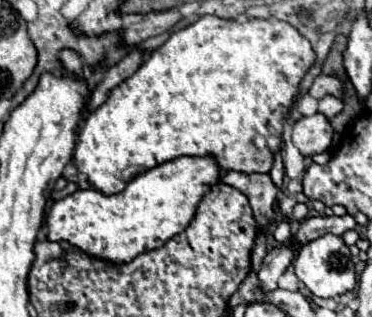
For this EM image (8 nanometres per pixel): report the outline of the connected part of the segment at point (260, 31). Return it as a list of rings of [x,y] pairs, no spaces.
[[[201,16],[193,24],[173,32],[171,38],[163,46],[159,46],[157,50],[153,50],[147,56],[145,64],[141,64],[141,68],[131,78],[123,80],[117,88],[111,90],[111,94],[103,106],[99,106],[97,110],[93,110],[89,114],[87,122],[79,130],[79,144],[77,144],[77,150],[73,156],[73,164],[79,172],[85,172],[89,176],[89,182],[97,190],[101,190],[103,194],[117,194],[125,188],[127,180],[121,180],[121,174],[125,168],[139,166],[139,172],[145,172],[145,170],[151,170],[159,164],[175,160],[177,156],[213,156],[217,160],[217,166],[225,172],[235,170],[235,172],[245,172],[245,174],[257,174],[257,172],[269,174],[273,168],[275,152],[279,152],[281,144],[283,144],[283,138],[281,138],[283,136],[283,120],[289,116],[289,110],[295,104],[295,98],[299,94],[299,82],[309,72],[309,68],[315,64],[315,60],[317,60],[317,56],[309,44],[309,40],[305,36],[301,36],[297,32],[297,28],[291,26],[289,22],[281,22],[275,18],[271,18],[271,20],[253,18],[253,20],[239,22],[239,20],[225,20],[219,16]]]

